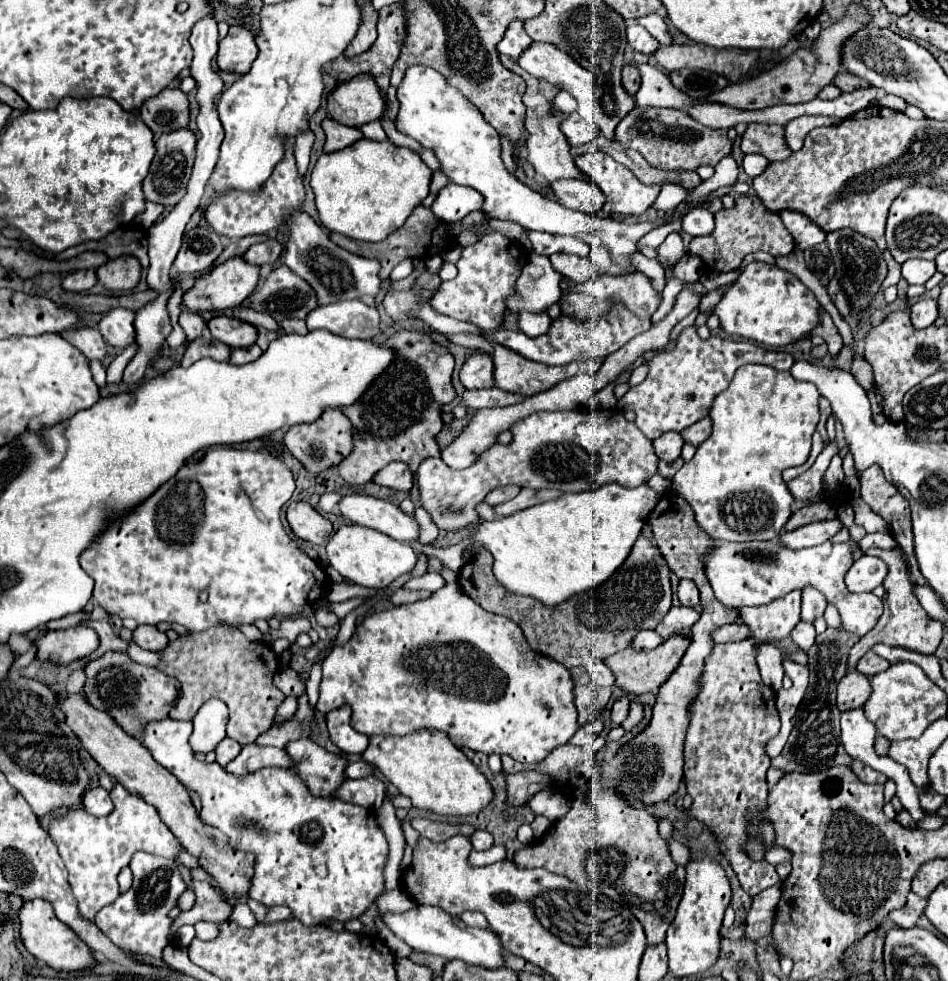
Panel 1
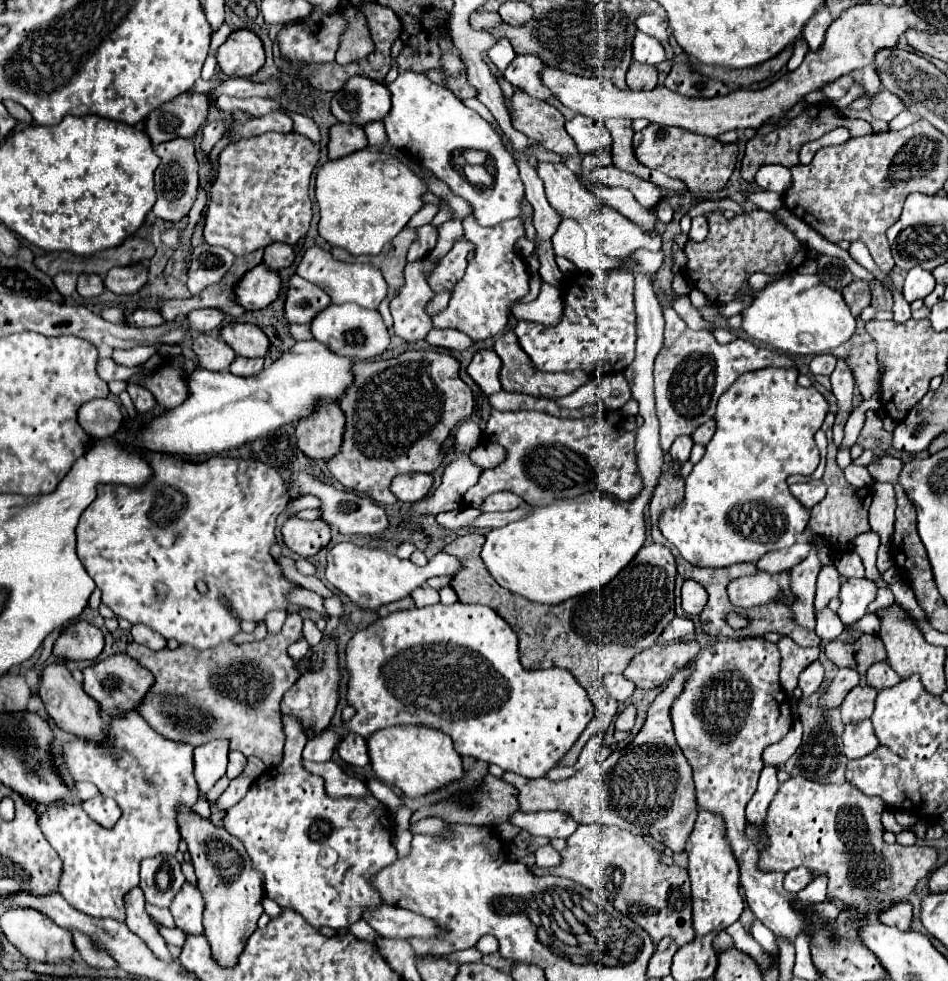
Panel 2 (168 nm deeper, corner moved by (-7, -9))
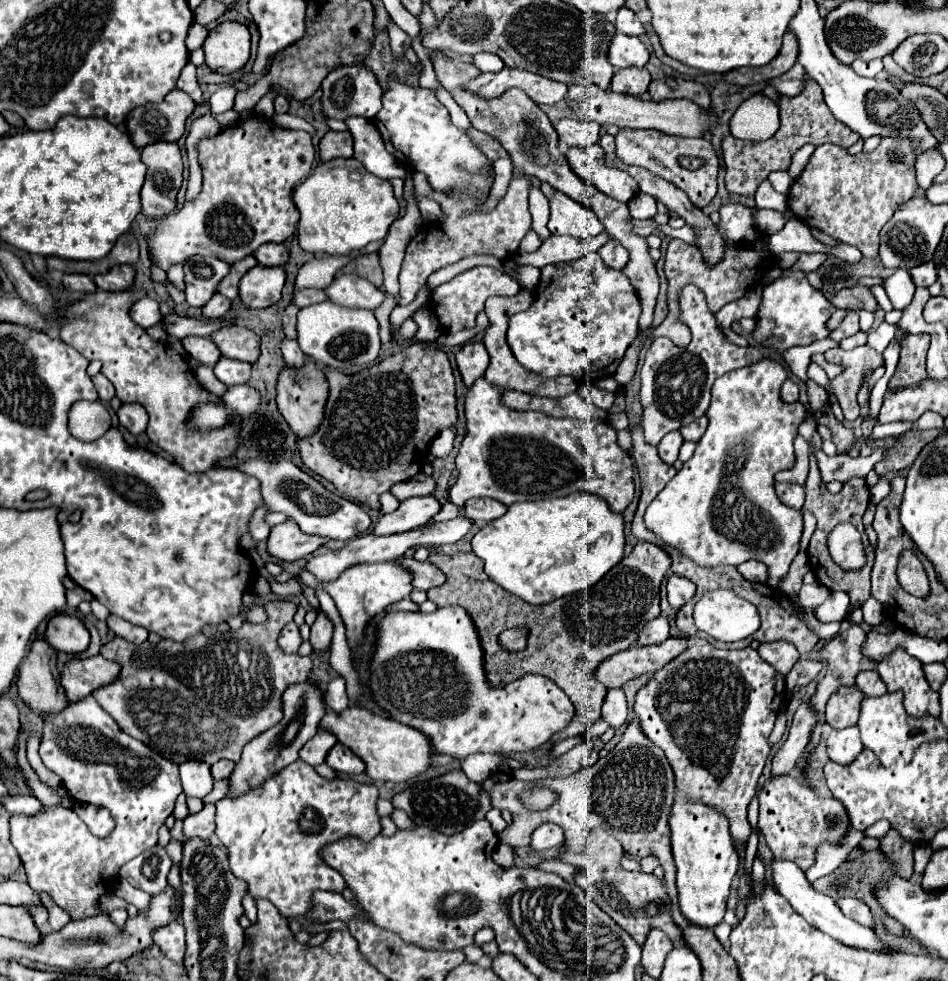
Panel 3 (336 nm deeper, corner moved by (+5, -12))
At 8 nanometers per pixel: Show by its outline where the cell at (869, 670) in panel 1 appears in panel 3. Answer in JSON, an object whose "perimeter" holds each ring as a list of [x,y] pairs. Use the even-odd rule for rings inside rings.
{"perimeter":[[[867,670],[867,672],[861,672],[857,676],[857,682],[855,686],[865,694],[865,696],[883,696],[887,692],[883,680],[879,678],[879,674],[875,670]]]}

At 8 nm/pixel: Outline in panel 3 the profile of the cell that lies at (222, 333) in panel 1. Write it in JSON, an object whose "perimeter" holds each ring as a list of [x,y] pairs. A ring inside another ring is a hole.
{"perimeter":[[[227,326],[211,334],[211,340],[217,344],[225,358],[249,364],[253,364],[259,358],[259,336],[249,328]]]}

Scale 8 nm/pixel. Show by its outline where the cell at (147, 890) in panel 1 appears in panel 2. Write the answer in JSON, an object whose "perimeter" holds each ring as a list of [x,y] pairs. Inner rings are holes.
{"perimeter":[[[159,855],[151,859],[143,859],[139,887],[143,889],[147,903],[169,909],[173,897],[181,891],[183,883],[185,877],[175,857]]]}

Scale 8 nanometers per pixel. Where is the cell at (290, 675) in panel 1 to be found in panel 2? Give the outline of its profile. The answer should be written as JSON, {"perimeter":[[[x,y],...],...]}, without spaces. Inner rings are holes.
{"perimeter":[[[331,641],[325,647],[323,666],[319,671],[305,673],[297,679],[297,683],[283,695],[281,699],[281,711],[289,715],[297,715],[303,721],[303,729],[321,731],[329,725],[335,707],[337,707],[337,689],[339,689],[339,667],[337,667],[337,655],[335,655],[335,643]]]}

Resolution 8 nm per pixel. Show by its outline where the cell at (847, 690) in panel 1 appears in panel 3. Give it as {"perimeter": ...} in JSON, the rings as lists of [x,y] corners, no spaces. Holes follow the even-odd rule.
{"perimeter":[[[841,686],[827,702],[827,724],[831,728],[849,728],[859,720],[863,694],[855,686]]]}

